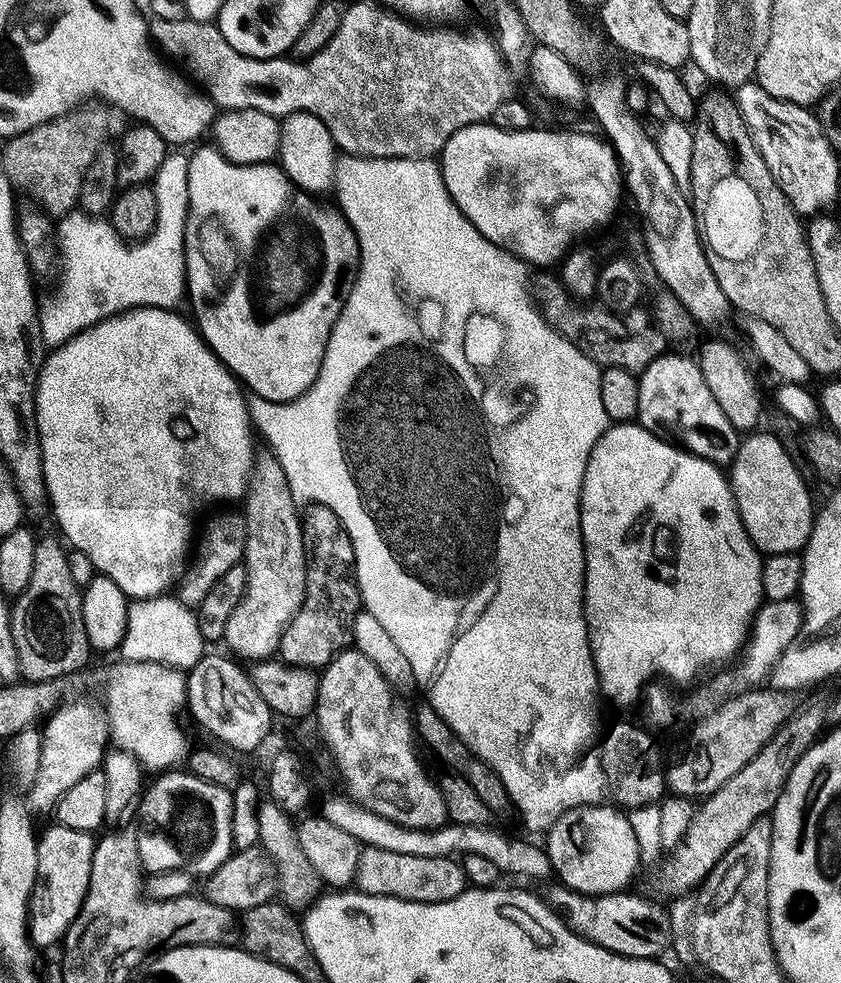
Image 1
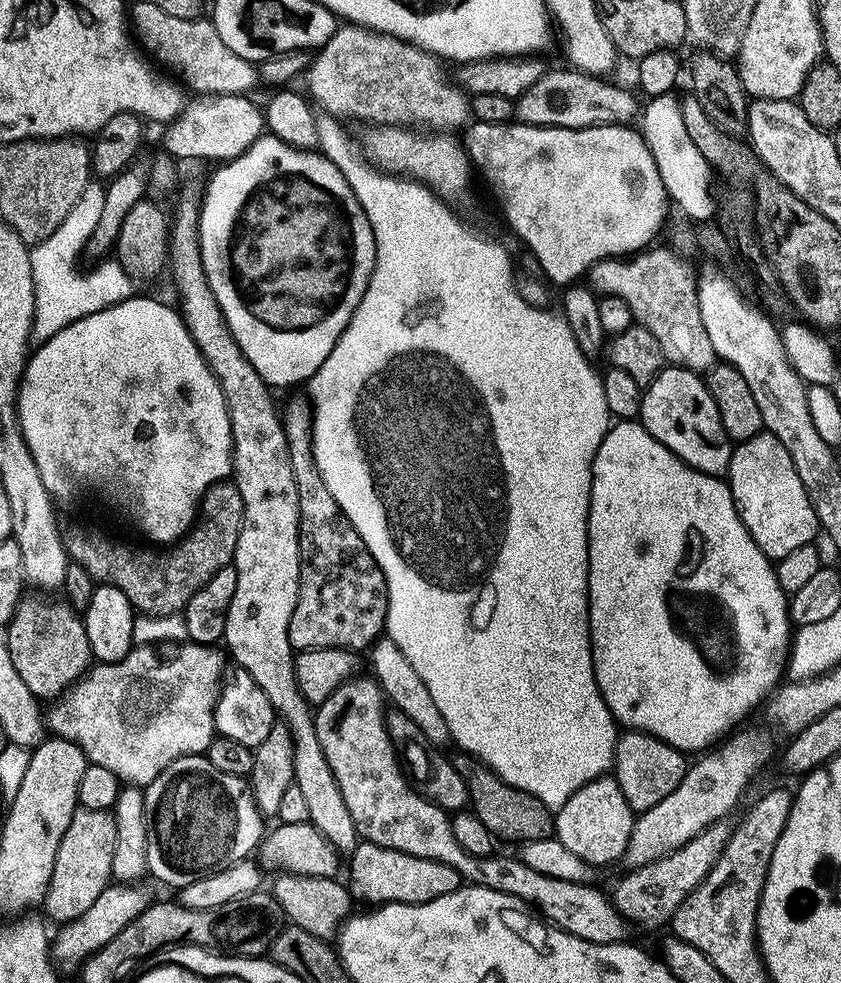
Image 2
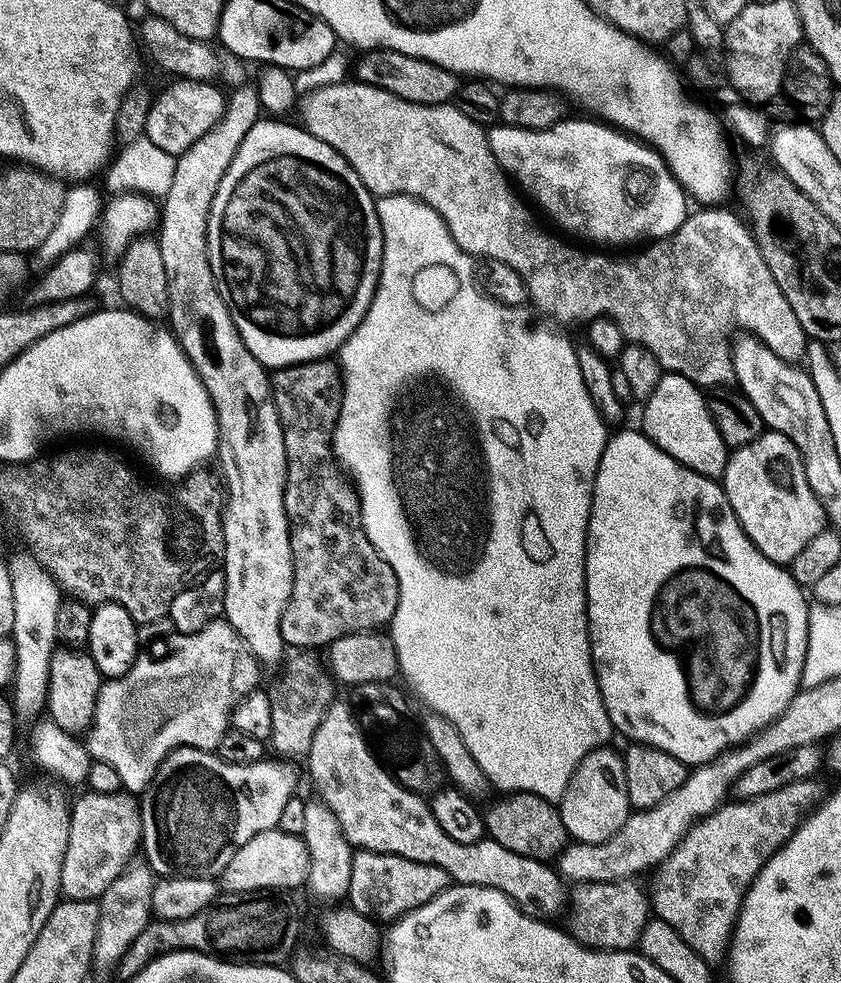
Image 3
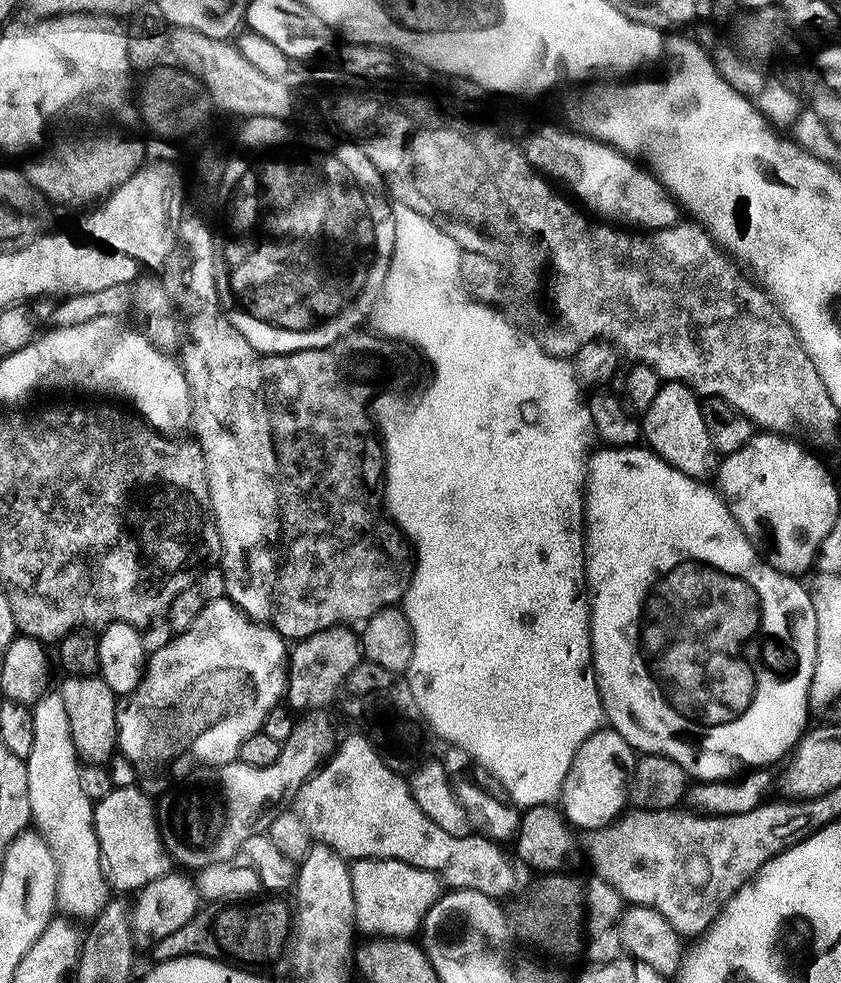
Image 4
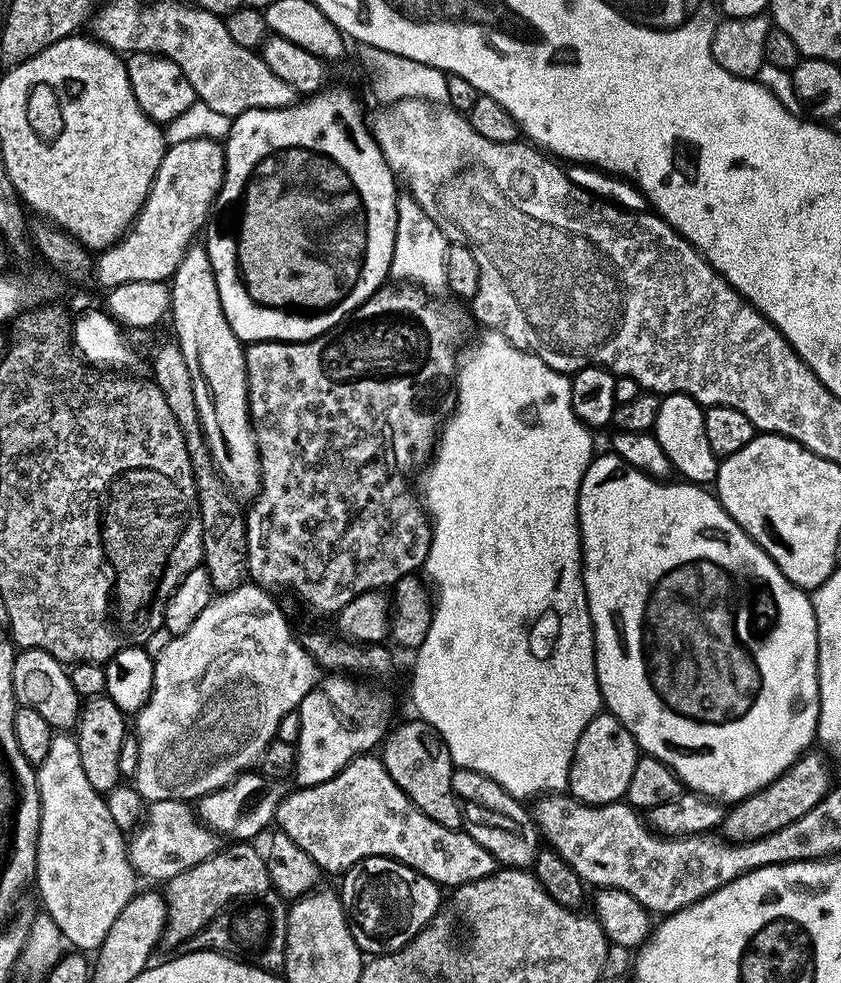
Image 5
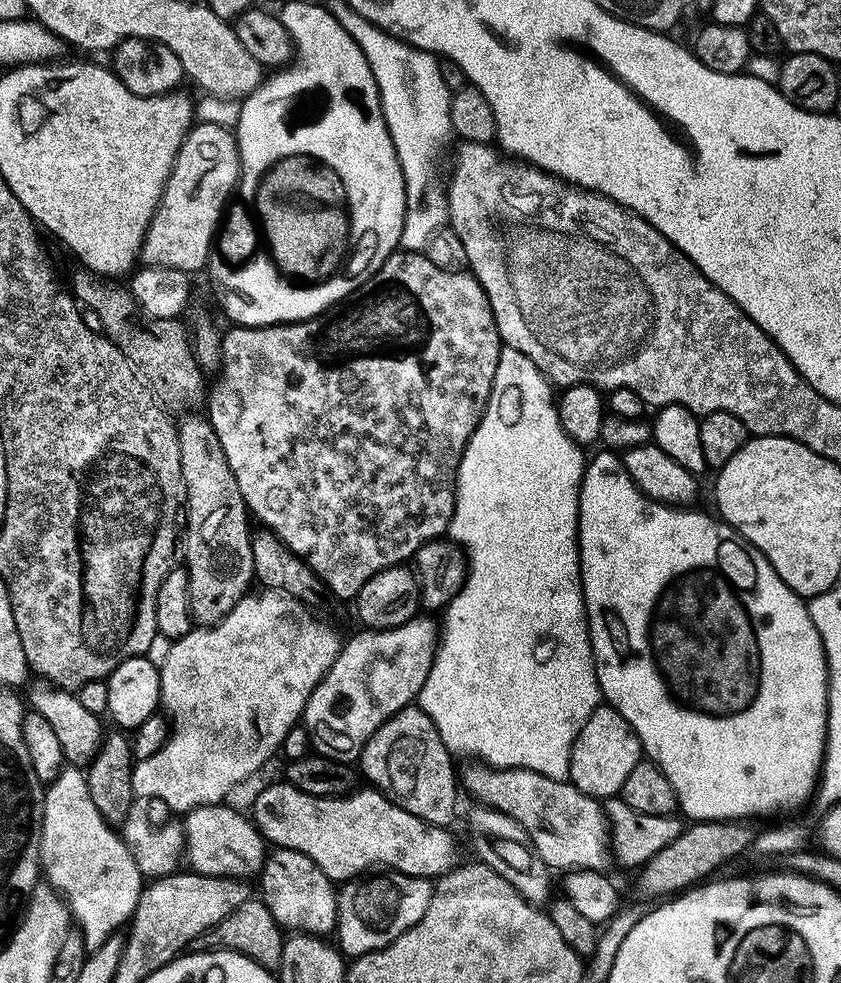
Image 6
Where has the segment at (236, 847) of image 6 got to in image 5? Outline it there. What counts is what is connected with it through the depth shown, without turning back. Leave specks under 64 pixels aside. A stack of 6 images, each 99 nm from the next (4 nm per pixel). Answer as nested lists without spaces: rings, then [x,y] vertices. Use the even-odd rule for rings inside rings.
[[[153,800],[147,805],[142,823],[131,833],[128,860],[137,877],[166,882],[190,866],[198,866],[218,850],[217,833],[200,823],[193,805],[183,800]]]

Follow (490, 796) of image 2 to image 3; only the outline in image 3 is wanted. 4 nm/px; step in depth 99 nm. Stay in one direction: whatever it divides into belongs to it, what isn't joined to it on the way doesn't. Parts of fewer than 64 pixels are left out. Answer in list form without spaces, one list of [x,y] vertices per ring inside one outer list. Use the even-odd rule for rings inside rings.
[[[510,792],[499,798],[501,800],[494,801],[488,809],[483,809],[485,833],[498,842],[498,846],[506,846],[506,850],[514,850],[514,854],[522,854],[522,858],[555,861],[570,843],[559,807],[553,801],[529,792]]]

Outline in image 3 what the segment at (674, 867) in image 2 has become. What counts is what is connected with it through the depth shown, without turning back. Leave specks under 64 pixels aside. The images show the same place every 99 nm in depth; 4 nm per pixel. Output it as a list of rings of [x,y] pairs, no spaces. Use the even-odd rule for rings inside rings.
[[[631,879],[575,885],[571,889],[570,907],[566,912],[567,931],[580,944],[587,948],[597,948],[599,952],[635,949],[650,918],[649,893],[645,889],[643,892],[636,883],[635,879]]]

